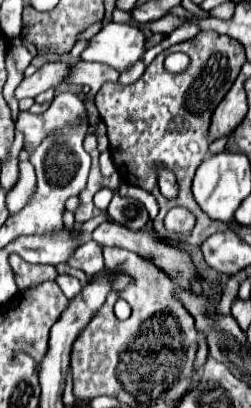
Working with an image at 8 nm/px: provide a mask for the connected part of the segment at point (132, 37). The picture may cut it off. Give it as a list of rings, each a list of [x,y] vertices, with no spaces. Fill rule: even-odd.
[[[107,23],[81,53],[83,61],[105,63],[119,73],[133,67],[145,53],[145,35],[131,25]]]

